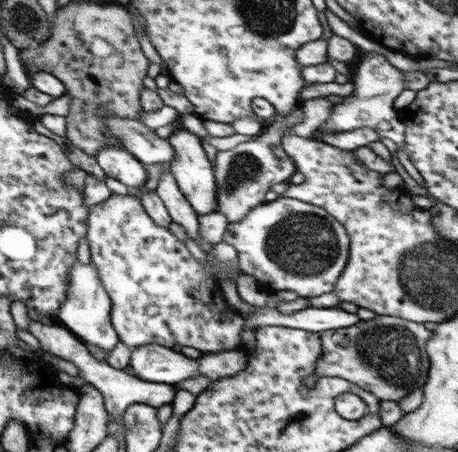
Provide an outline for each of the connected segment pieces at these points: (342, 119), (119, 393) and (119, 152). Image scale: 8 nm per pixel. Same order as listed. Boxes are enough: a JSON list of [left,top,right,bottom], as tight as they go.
[[313,51,424,186],[29,319,176,419],[96,146,147,189]]

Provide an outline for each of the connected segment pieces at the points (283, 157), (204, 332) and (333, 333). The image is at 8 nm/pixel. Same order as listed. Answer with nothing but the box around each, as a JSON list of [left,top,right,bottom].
[[215,105,303,224],[88,194,244,354],[314,315,431,402]]

